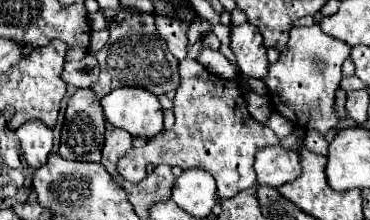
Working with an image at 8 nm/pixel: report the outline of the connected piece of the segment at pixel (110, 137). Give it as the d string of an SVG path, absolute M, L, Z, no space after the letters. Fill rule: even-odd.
M105 123L105 147L101 163L105 165L107 173L111 173L111 177L117 175L117 161L133 147L131 141L133 137L129 133L123 133L123 129L115 129L113 125Z

